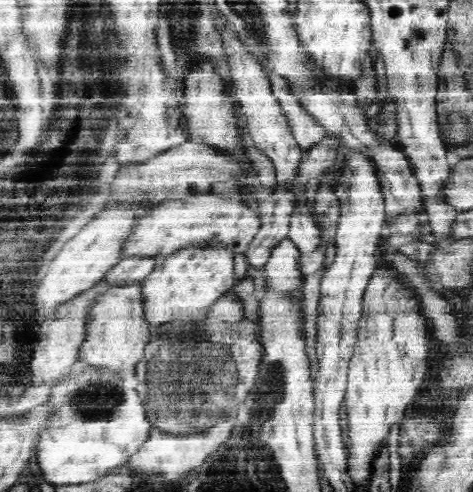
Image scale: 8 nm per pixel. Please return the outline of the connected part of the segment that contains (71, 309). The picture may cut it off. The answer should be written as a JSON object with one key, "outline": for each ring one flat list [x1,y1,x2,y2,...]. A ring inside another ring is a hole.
{"outline":[[106,282,98,283,90,291,84,292,82,295,61,305,58,313,56,313,58,317,54,317,50,321,44,321,45,325,50,325,48,326,50,339,46,339,46,341,42,341,40,345,38,344,34,347,34,355,30,359,32,385,52,385,68,375,70,367,76,362,78,347,82,343,83,318,86,315,86,305,90,305,90,297,94,297,99,290,103,290,106,287]]}

